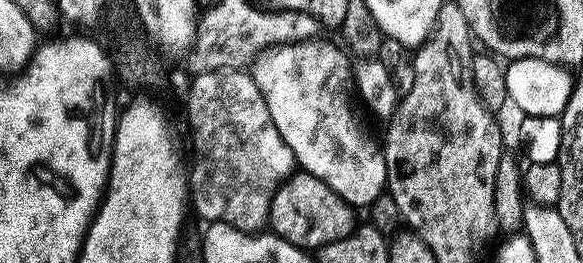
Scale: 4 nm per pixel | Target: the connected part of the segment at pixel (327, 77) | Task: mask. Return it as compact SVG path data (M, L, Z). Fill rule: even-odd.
M314 43L285 46L286 75L278 83L262 83L258 86L280 137L292 149L297 166L307 175L315 175L324 185L328 185L339 197L355 209L366 207L378 199L378 194L386 191L386 156L383 148L358 124L354 111L350 108L352 91L348 84L352 79L352 63L344 56L320 49Z

